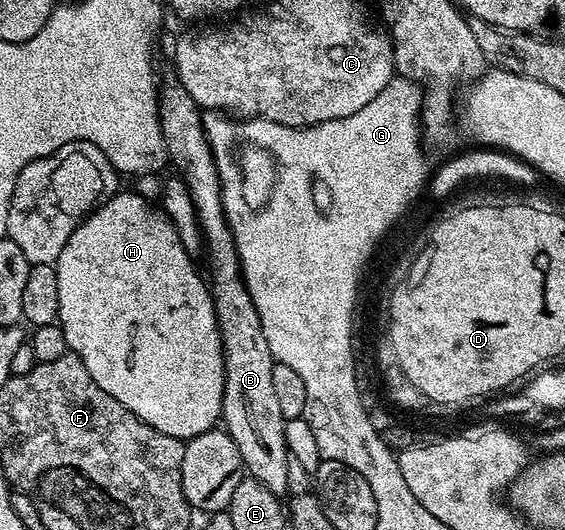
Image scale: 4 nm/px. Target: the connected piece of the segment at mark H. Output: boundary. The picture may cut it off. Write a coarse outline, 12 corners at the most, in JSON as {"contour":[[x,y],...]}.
{"contour":[[134,190],[55,261],[60,328],[121,406],[220,423],[208,281]]}

